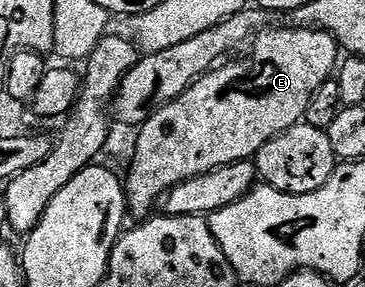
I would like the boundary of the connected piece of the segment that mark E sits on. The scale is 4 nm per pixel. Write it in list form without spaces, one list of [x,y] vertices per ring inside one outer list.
[[[314,29],[271,32],[264,32],[250,46],[251,57],[240,56],[238,59],[228,60],[205,76],[198,77],[183,94],[173,99],[173,103],[156,109],[148,121],[138,126],[136,151],[129,160],[131,170],[127,177],[125,173],[127,208],[132,214],[135,212],[139,219],[146,218],[152,212],[150,209],[154,205],[156,208],[174,185],[202,173],[220,169],[234,161],[254,158],[259,149],[269,143],[269,139],[281,135],[286,129],[300,124],[306,118],[309,99],[313,99],[321,83],[332,80],[340,64],[339,45],[327,34]]]

